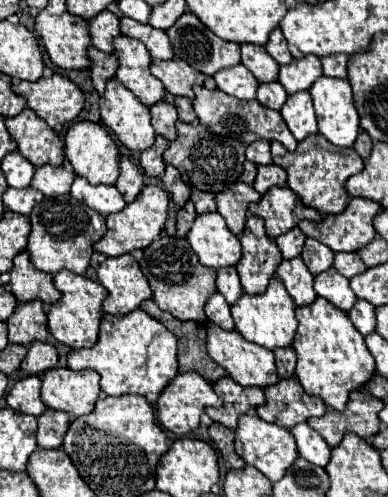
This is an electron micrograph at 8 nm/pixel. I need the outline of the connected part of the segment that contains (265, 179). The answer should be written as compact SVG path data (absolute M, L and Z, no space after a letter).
M261 165L259 167L259 175L255 179L255 185L253 185L257 189L257 193L265 195L275 185L277 187L285 187L287 185L287 173L285 173L285 169L277 167L277 165Z

